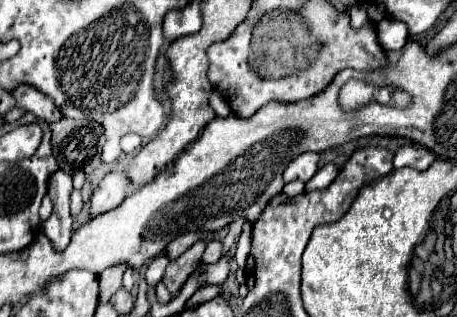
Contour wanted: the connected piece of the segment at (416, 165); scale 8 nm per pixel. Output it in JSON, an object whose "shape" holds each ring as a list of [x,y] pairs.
{"shape":[[[405,145],[395,153],[393,165],[395,165],[395,169],[411,167],[417,171],[425,171],[433,161],[435,161],[435,155],[429,149],[425,149],[421,145]]]}

